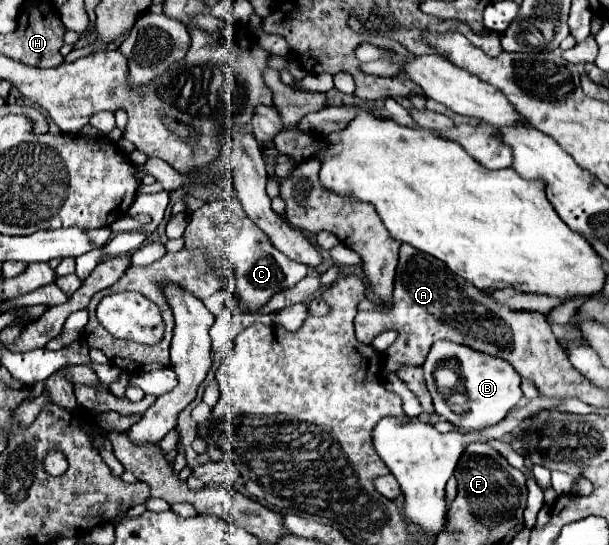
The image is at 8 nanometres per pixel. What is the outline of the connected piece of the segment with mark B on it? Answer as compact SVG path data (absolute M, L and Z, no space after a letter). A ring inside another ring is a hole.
M438 340L430 348L430 354L426 356L426 362L422 364L428 390L434 400L436 412L446 418L452 424L458 424L462 428L480 430L486 426L492 426L500 422L510 408L514 408L522 400L520 390L520 376L518 372L502 358L488 356L484 352L472 350L464 344L456 344L450 340ZM440 368L450 368L458 376L458 386L438 386L436 384L436 372ZM460 402L460 406L456 406ZM460 410L460 412L456 412Z

